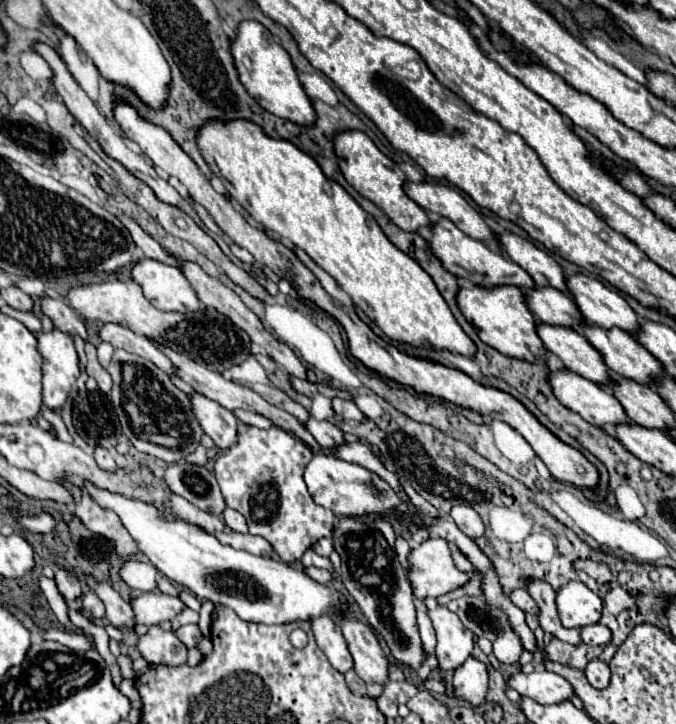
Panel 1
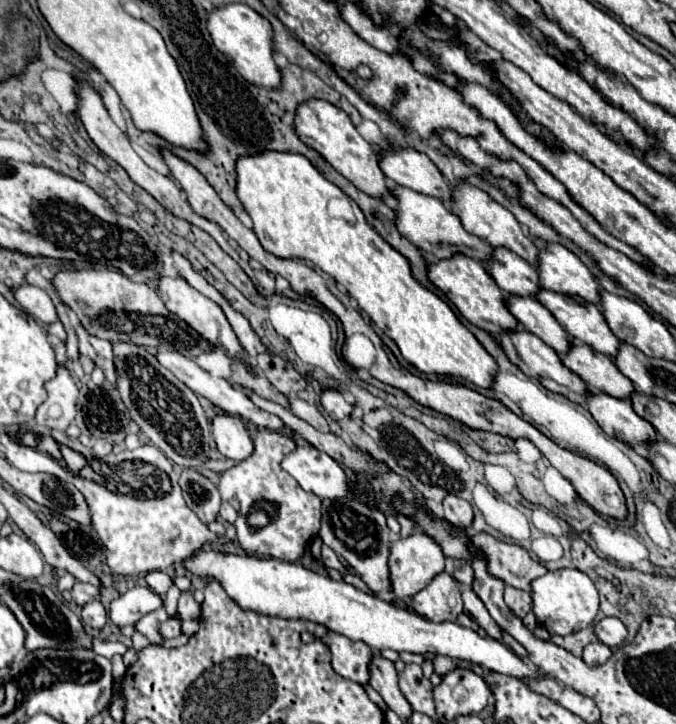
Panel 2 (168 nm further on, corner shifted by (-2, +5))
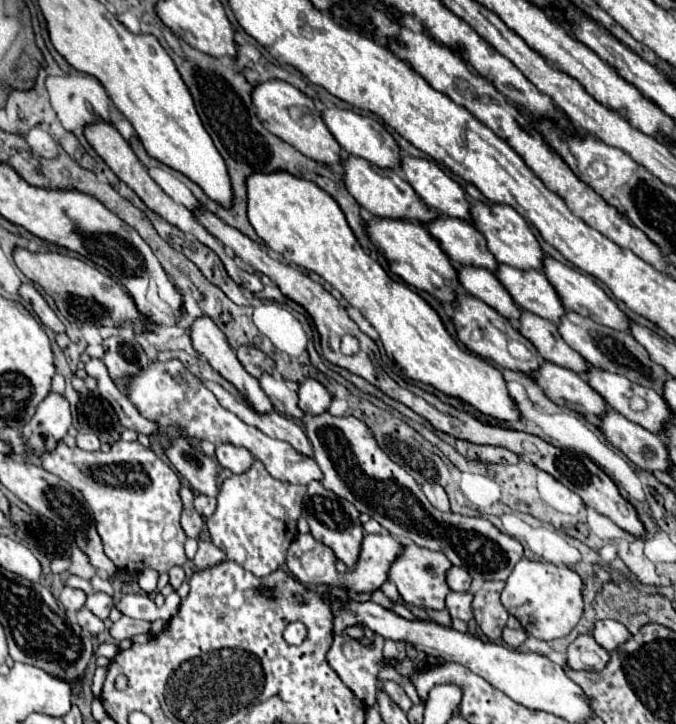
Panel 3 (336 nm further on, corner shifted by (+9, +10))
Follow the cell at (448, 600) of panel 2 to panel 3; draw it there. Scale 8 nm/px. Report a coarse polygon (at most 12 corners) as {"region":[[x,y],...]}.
{"region":[[403,543],[389,569],[407,605],[443,609],[451,561]]}

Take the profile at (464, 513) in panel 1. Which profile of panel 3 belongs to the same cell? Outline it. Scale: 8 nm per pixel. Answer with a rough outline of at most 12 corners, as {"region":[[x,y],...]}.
{"region":[[425,483],[421,489],[433,507],[449,511],[441,485]]}

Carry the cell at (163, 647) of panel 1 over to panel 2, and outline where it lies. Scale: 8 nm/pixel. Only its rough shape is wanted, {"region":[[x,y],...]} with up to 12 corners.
{"region":[[164,608],[146,614],[136,624],[152,644],[162,644],[160,622],[166,616]]}

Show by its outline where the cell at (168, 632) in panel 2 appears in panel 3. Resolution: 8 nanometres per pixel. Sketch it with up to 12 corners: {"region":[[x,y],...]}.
{"region":[[121,615],[109,633],[119,643],[137,633],[149,633],[149,621]]}

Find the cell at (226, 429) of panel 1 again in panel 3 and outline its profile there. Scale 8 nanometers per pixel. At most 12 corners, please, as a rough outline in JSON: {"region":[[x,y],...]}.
{"region":[[217,447],[217,461],[235,475],[253,465],[247,449]]}

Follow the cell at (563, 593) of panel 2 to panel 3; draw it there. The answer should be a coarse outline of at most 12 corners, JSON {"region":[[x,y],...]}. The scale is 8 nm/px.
{"region":[[523,557],[501,603],[531,637],[581,619],[581,577]]}

